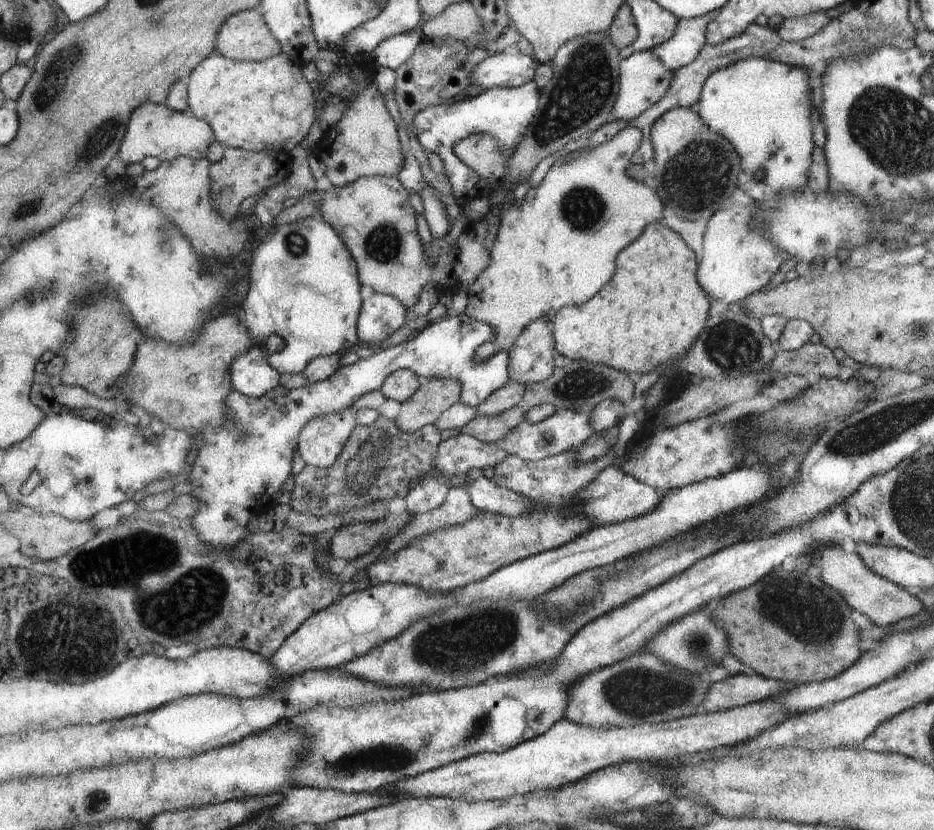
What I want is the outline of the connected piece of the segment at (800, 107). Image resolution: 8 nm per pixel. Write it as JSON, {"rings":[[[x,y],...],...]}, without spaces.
{"rings":[[[755,53],[745,54],[744,60],[721,67],[708,76],[702,88],[699,106],[698,114],[702,122],[714,134],[730,140],[734,150],[742,158],[737,186],[756,203],[762,202],[764,206],[773,205],[772,202],[776,204],[784,190],[800,190],[806,184],[814,144],[810,126],[808,74],[802,68],[768,60]]]}

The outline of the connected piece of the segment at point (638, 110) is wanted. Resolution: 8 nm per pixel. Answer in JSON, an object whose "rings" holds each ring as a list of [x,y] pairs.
{"rings":[[[652,50],[633,52],[628,58],[622,59],[619,63],[619,93],[612,110],[614,121],[628,122],[628,120],[640,116],[648,108],[652,108],[661,98],[666,96],[666,92],[672,84],[674,73],[654,56]]]}

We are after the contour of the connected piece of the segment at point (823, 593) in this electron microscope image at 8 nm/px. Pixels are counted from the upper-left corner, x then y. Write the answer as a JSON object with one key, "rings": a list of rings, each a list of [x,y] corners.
{"rings":[[[779,568],[757,580],[756,584],[718,600],[711,606],[710,618],[728,638],[730,654],[754,668],[757,675],[799,685],[833,679],[860,658],[859,630],[852,622],[852,611],[844,598],[826,586],[820,577]]]}

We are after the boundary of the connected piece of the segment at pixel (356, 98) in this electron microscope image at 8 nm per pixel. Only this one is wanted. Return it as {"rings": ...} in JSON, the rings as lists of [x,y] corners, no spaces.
{"rings":[[[338,68],[332,76],[327,76],[327,81],[324,87],[332,96],[341,97],[345,103],[350,99],[344,117],[324,133],[315,148],[314,155],[326,165],[328,180],[334,187],[343,187],[362,177],[397,177],[404,168],[405,158],[398,139],[398,124],[388,113],[376,81],[354,82],[348,73]]]}

